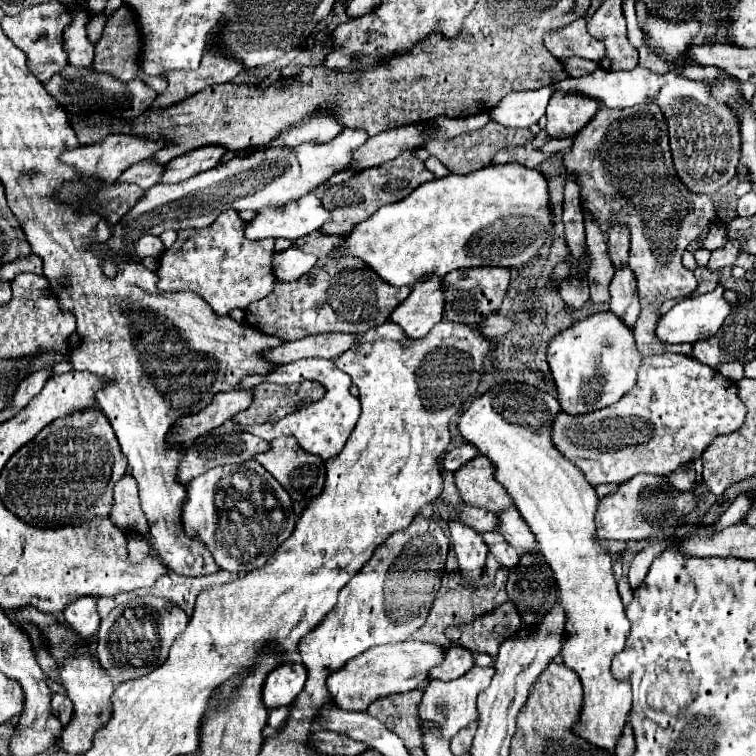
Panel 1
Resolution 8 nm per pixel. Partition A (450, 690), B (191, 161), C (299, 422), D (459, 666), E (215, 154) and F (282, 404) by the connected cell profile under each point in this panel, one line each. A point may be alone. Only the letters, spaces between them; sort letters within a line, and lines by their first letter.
A
B E
C
D
F

